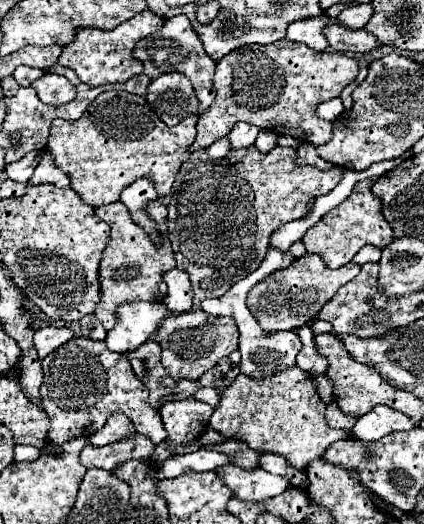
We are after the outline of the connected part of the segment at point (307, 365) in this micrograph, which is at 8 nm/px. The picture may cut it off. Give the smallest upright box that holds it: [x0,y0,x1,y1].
[296,325,328,373]

